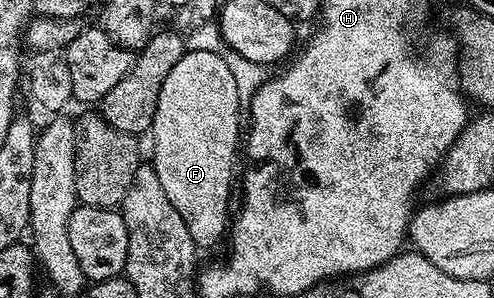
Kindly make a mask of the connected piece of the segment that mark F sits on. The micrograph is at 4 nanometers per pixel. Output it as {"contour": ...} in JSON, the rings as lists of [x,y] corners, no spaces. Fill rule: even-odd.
{"contour":[[[187,49],[166,76],[158,96],[158,108],[150,129],[153,156],[150,158],[150,163],[158,176],[162,190],[165,191],[178,214],[182,216],[182,220],[186,222],[191,240],[202,250],[216,245],[228,232],[230,212],[228,216],[227,208],[234,178],[236,152],[238,156],[242,136],[240,107],[242,101],[238,94],[238,86],[235,85],[235,79],[231,75],[230,66],[227,66],[224,56],[206,50]]]}

